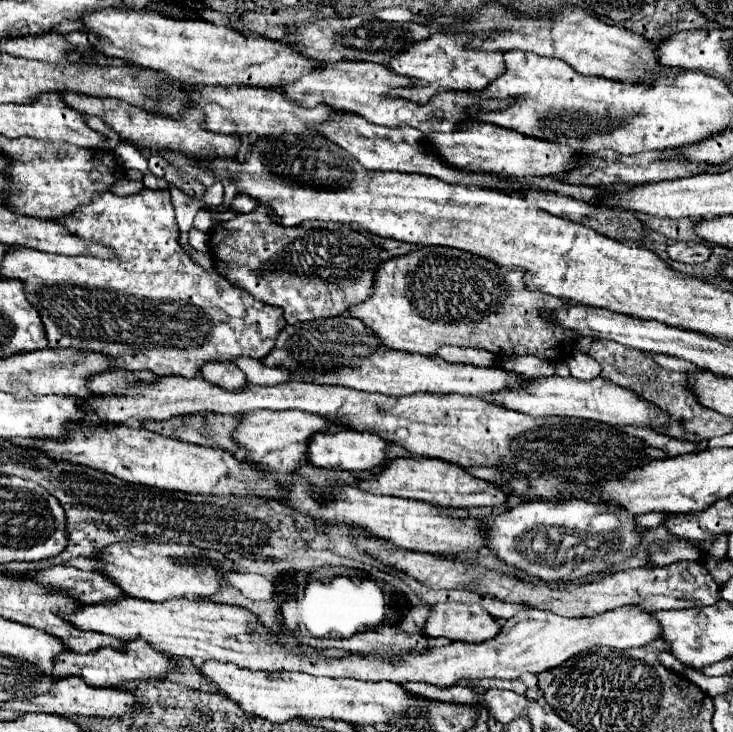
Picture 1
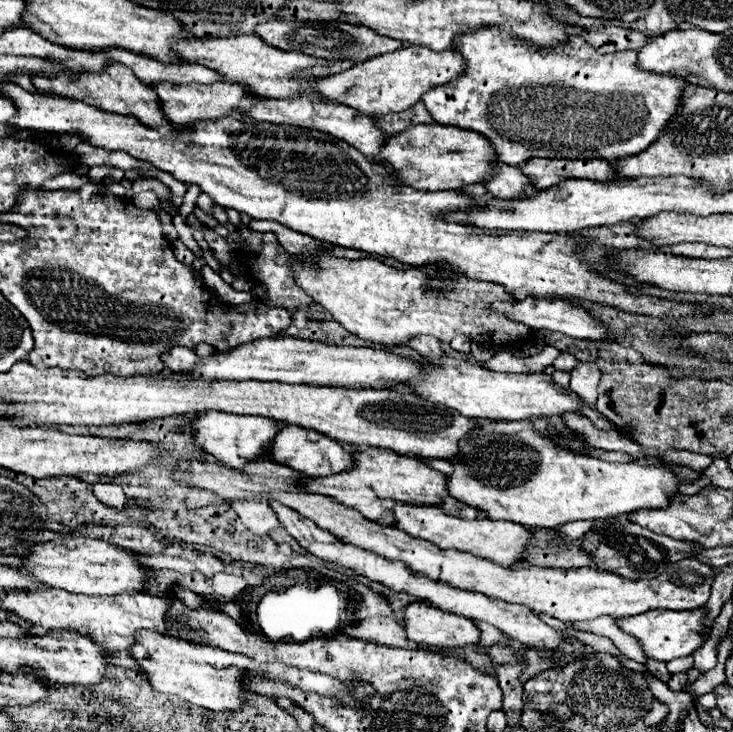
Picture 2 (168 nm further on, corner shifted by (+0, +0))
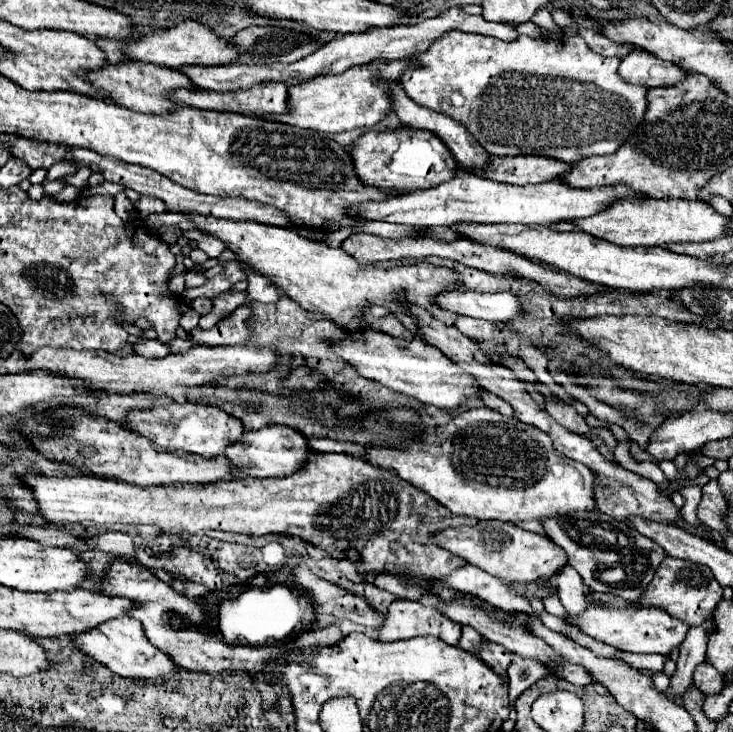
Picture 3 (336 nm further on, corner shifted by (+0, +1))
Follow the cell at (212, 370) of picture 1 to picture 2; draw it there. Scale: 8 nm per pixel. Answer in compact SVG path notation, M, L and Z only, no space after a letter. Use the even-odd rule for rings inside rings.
M183 346L173 348L171 352L165 352L163 354L165 366L171 372L175 372L175 374L187 374L187 372L191 372L191 368L195 368L197 360L199 360L199 356L195 354L195 350L183 348Z

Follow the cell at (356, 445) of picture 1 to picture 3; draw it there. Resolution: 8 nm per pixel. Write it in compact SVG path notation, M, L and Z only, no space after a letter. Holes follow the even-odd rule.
M267 425L257 431L247 431L225 451L225 457L233 469L235 479L287 477L293 471L297 471L309 459L309 455L311 453L307 449L307 439L299 431L293 431L291 427L285 425Z

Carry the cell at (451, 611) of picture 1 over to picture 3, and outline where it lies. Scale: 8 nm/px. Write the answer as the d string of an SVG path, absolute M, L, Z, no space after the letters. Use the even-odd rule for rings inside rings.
M395 599L389 605L385 623L379 627L379 641L399 641L421 635L433 635L445 643L457 643L461 637L461 625L439 615L435 607Z

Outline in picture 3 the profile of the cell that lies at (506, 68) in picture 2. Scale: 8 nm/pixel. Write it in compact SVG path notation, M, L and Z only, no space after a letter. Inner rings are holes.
M447 31L445 35L441 35L439 39L435 39L431 43L431 47L427 47L427 51L413 55L411 57L417 67L415 69L407 69L403 71L403 75L399 77L399 83L403 87L403 91L419 105L425 105L433 111L439 111L459 123L463 123L473 137L485 147L487 153L491 155L545 155L545 157L553 157L557 161L565 161L565 163L575 163L581 157L589 157L589 155L609 155L613 151L619 149L621 143L625 143L625 139L635 131L635 127L643 121L645 109L647 109L647 89L641 85L631 85L625 83L619 73L617 67L621 63L619 57L603 57L593 53L587 43L583 41L581 35L561 35L557 39L553 37L537 37L531 39L527 35L521 35L515 43L505 43L501 39L495 37L485 37L485 35L475 35L475 33L463 33L463 31Z

